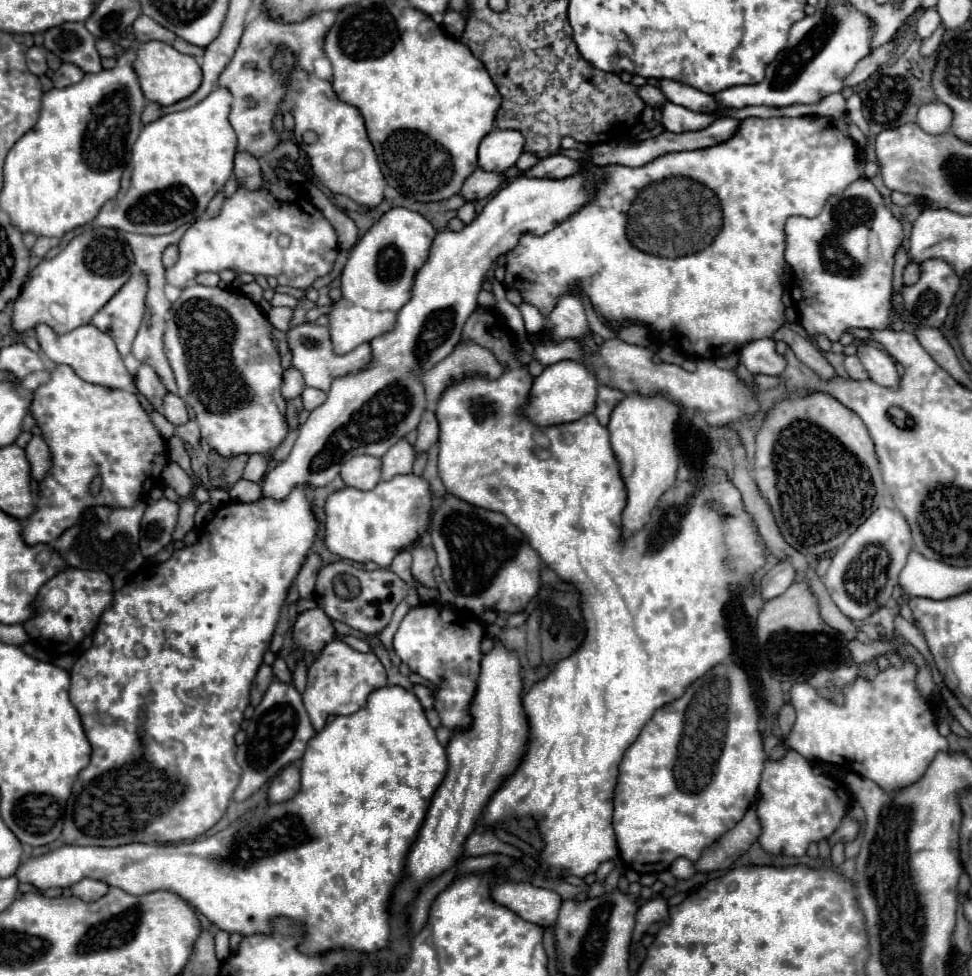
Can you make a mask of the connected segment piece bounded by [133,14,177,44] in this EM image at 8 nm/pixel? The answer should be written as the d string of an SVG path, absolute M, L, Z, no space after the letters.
M141 14L135 22L133 22L133 34L135 40L141 42L149 42L149 40L161 40L161 42L173 42L177 36L171 30L165 30L159 22L153 22L153 18Z

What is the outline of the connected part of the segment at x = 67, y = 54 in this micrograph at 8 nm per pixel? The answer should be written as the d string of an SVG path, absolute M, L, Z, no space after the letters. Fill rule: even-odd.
M65 22L49 28L43 36L43 46L55 52L63 62L77 64L83 72L99 72L101 58L95 48L95 38L85 30L83 22Z

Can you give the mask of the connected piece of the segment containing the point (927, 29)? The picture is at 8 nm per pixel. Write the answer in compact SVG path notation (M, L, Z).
M925 8L923 14L919 16L919 22L917 22L917 32L919 32L919 36L921 36L923 40L929 38L929 36L935 32L935 28L939 26L939 22L941 22L941 18L939 18L939 14L937 14L937 8Z

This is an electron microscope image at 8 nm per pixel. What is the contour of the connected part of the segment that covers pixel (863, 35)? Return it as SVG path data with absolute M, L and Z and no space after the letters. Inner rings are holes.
M849 2L817 10L815 14L805 16L791 26L787 48L781 50L777 58L767 66L763 82L753 86L733 86L713 94L713 98L727 108L819 102L821 98L843 90L843 80L853 72L855 64L869 54L871 36L873 22L869 22L865 14L859 14Z

